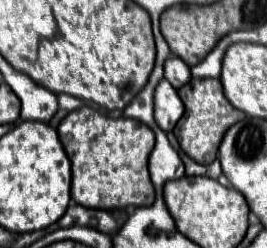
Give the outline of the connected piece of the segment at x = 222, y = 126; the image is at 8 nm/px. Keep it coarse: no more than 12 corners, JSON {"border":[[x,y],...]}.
{"border":[[216,78],[178,90],[184,116],[174,128],[198,164],[216,158],[224,132],[244,118]]}

